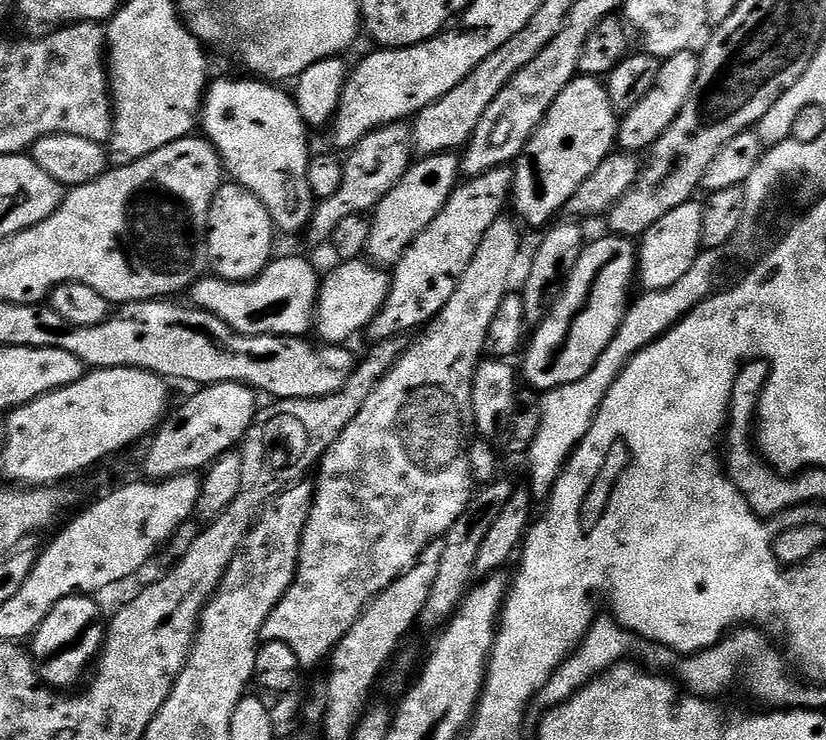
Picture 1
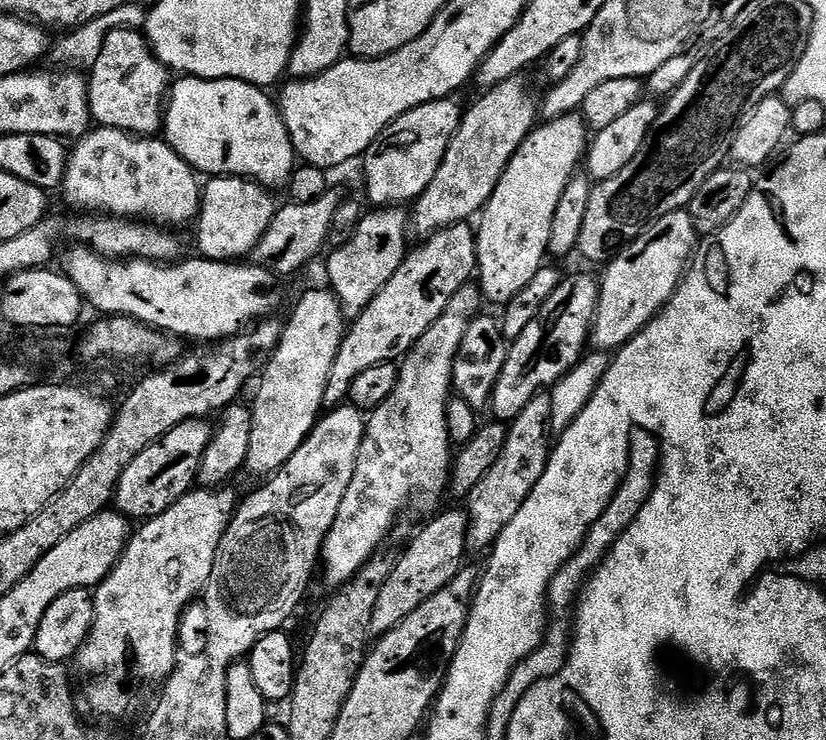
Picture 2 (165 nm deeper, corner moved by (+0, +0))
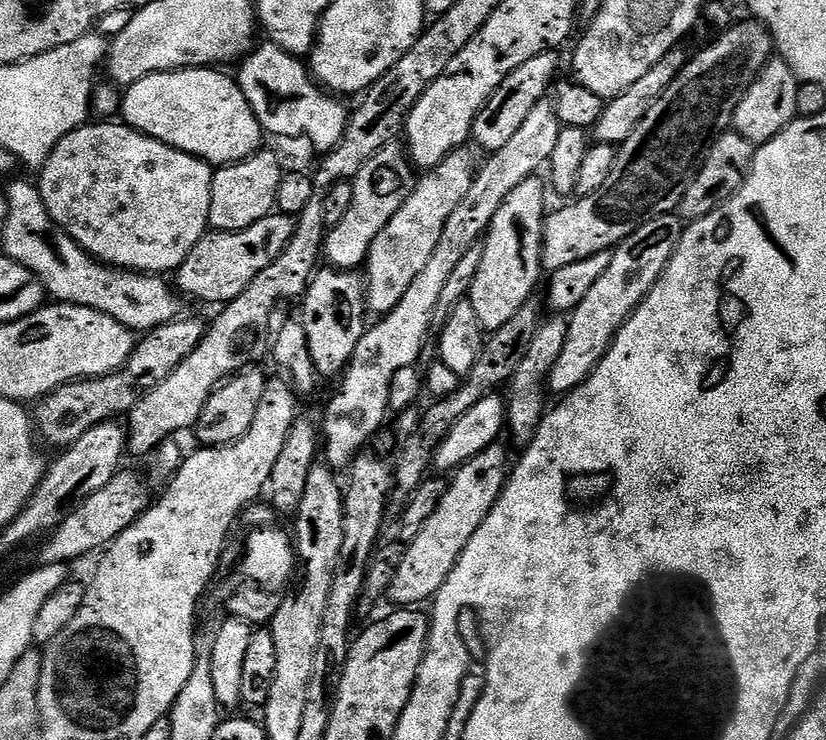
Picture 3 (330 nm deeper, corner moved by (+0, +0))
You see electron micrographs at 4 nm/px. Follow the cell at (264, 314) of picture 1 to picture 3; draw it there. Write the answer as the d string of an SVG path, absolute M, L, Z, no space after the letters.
M16 180L6 189L8 217L2 229L3 255L22 262L44 284L45 293L53 301L77 304L110 314L133 333L147 334L160 324L181 315L181 297L163 275L128 271L101 263L57 226L40 197L40 189L28 180Z

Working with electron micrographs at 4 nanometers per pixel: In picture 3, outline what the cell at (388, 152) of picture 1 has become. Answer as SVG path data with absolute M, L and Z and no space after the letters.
M276 210L272 215L237 232L208 230L175 270L174 287L181 297L193 296L204 304L223 306L238 298L282 254L296 229L296 220Z

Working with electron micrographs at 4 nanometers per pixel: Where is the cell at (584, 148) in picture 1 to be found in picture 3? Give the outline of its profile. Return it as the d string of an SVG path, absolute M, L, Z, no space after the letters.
M540 178L526 180L520 186L514 186L514 190L510 190L506 202L502 202L498 214L494 214L494 222L490 222L488 231L483 237L482 266L478 266L478 274L472 283L470 299L474 306L474 312L477 314L477 322L489 333L494 333L502 326L506 326L506 322L510 322L510 318L514 318L514 314L518 314L518 310L522 310L525 302L533 299L535 292L532 291L535 290L540 276L542 277L542 246L544 245L544 222L546 219L544 188L546 192L545 181L543 184Z

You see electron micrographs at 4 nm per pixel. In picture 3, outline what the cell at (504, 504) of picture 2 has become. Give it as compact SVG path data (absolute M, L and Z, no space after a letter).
M560 314L553 315L550 319L553 320L545 319L534 334L534 342L530 342L530 350L526 350L526 358L522 358L522 366L518 366L518 370L512 375L506 392L506 432L507 435L512 435L513 445L516 443L527 446L536 437L546 411L544 392L546 393L548 375L550 370L554 370L554 362L558 362L558 354L562 354L562 346L566 346L567 319Z

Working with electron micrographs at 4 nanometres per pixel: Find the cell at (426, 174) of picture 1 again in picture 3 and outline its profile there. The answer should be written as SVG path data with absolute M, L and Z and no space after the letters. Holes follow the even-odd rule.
M324 266L312 277L302 297L306 342L314 358L317 377L335 381L343 377L354 350L366 331L366 284L356 270L337 270ZM360 275L360 276L359 276ZM336 376L336 377L335 377Z

